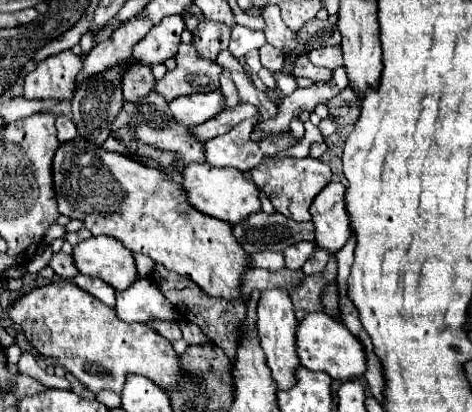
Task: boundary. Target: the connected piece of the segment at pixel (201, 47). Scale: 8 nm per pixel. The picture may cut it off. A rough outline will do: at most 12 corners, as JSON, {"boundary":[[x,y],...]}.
{"boundary":[[201,22],[193,44],[205,58],[215,60],[229,44],[227,24]]}

